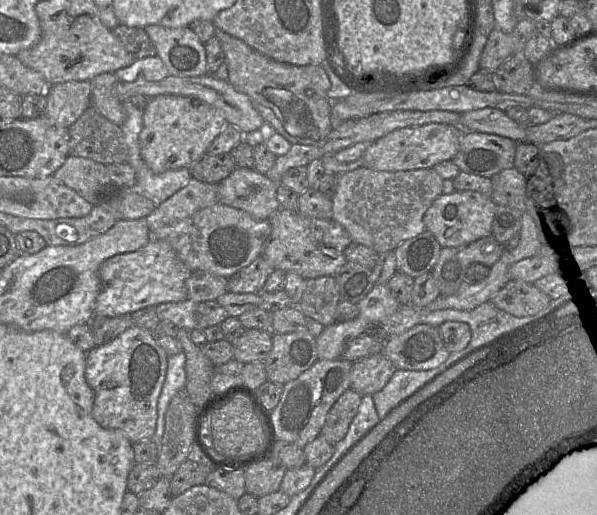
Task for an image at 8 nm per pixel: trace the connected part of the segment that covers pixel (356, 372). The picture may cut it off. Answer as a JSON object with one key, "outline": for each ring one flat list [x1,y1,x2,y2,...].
{"outline":[[383,353,361,358,352,362,350,388,360,395,373,395,385,386,395,370]]}

